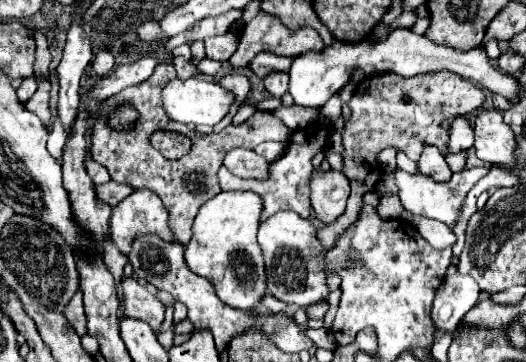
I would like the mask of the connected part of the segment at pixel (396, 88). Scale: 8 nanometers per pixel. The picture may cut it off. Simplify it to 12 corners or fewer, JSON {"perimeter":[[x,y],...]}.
{"perimeter":[[452,72],[366,76],[342,132],[346,212],[318,230],[328,250],[380,182],[378,154],[448,154],[444,120],[484,92]]}

